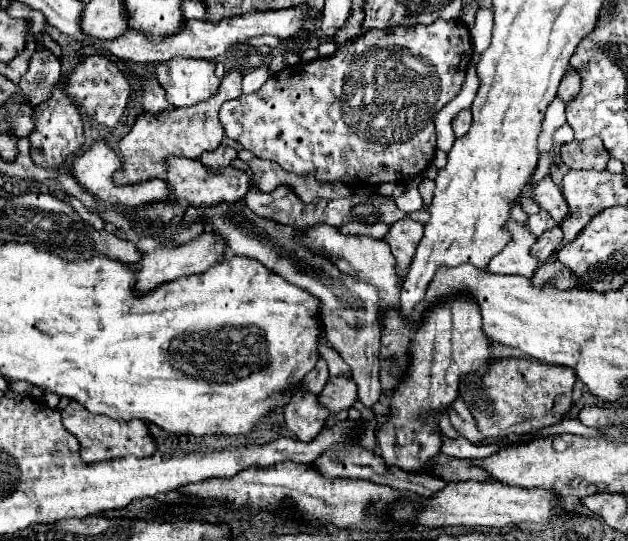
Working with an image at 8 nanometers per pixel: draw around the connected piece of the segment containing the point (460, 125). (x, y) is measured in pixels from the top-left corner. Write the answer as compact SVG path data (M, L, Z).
M462 110L462 112L458 112L458 114L454 116L454 120L452 120L452 128L454 128L456 138L460 138L460 136L464 136L464 134L468 132L470 122L472 122L472 114L470 114L470 110Z

